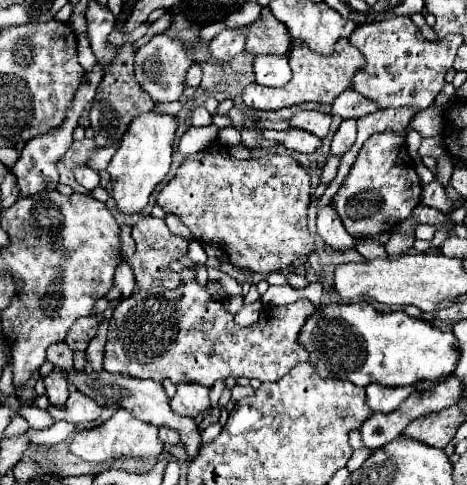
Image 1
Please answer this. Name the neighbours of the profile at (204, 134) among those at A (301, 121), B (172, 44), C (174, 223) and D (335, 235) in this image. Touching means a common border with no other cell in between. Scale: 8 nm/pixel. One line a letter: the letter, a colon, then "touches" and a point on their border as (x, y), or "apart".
A: apart
B: apart
C: apart
D: apart

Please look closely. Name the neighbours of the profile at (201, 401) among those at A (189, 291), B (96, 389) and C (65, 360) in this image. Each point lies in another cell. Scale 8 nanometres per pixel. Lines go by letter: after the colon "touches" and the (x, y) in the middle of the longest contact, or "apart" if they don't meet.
A: touches (193, 383)
B: touches (179, 412)
C: apart

